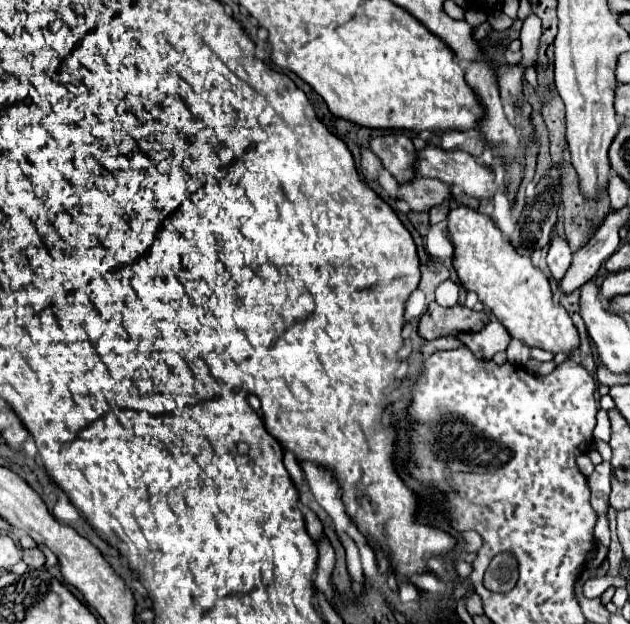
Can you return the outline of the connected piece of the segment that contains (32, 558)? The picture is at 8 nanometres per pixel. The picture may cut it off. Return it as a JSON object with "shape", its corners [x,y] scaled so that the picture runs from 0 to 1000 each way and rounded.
{"shape":[[[57,877],[57,880],[41,880],[41,883],[38,883],[38,889],[35,889],[35,896],[41,899],[41,905],[44,905],[44,909],[54,909],[54,912],[70,909],[70,902],[73,902],[70,886],[67,886],[60,877]]]}

